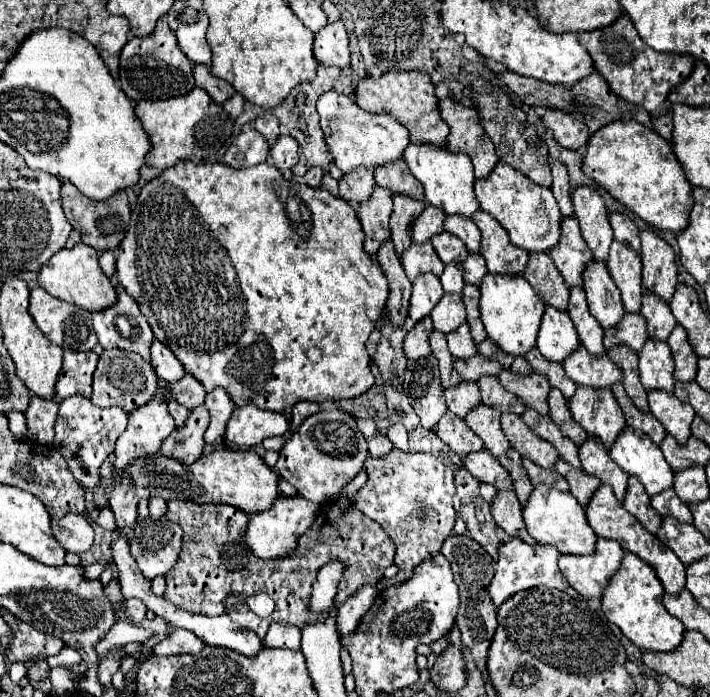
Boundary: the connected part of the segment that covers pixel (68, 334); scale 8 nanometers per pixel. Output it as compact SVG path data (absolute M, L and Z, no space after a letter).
M40 286L30 292L30 316L34 318L34 322L42 330L42 334L64 350L92 350L98 344L96 334L92 332L92 314L88 310L82 310L74 304L68 304L68 302L62 302L58 298L50 296Z

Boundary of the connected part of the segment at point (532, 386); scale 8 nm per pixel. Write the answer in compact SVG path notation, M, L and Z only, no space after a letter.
M500 372L498 376L504 390L518 396L526 408L536 410L540 416L548 416L548 392L550 384L540 374L512 376L510 372Z

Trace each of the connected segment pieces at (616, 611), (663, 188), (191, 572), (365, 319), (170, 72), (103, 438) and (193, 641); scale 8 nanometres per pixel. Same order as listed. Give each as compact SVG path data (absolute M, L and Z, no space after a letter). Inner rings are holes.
M626 552L622 568L618 568L616 576L610 580L602 596L602 612L640 650L674 652L684 638L684 624L668 614L668 610L662 604L662 596L664 588L658 576L654 574L652 566L640 560L638 556Z
M616 120L594 132L582 160L586 178L604 188L644 222L660 230L682 232L692 210L692 186L678 164L670 142L636 120Z
M168 500L166 518L184 530L184 544L178 562L166 574L168 586L164 600L192 614L222 616L224 598L228 594L242 592L246 596L256 596L258 592L264 592L276 602L276 610L268 618L260 618L246 604L236 606L230 612L232 622L256 632L260 638L266 636L272 622L288 622L304 628L306 624L328 618L328 612L310 612L312 584L316 582L318 570L324 564L332 560L340 560L344 564L344 572L338 582L338 594L334 598L334 606L340 608L340 604L354 596L362 586L376 586L384 578L384 570L394 562L394 544L380 524L366 518L354 508L354 504L342 508L340 500L324 502L318 512L318 522L314 522L304 532L304 536L298 538L294 552L290 556L282 556L280 560L260 560L250 552L248 544L244 542L246 514L240 512L240 508L232 508L228 504Z
M180 160L176 166L166 168L158 178L150 180L140 190L130 228L118 246L116 280L118 286L122 286L140 304L140 310L148 318L156 340L166 344L176 354L186 372L198 378L206 392L222 386L232 396L236 406L254 402L262 410L286 412L300 400L322 402L326 398L356 398L374 384L374 376L370 372L370 356L364 344L384 310L388 284L380 272L380 266L372 262L362 246L364 230L354 208L324 188L310 188L304 182L296 182L268 162L236 170L226 164L194 164L190 160ZM236 244L272 244L272 248L236 248Z
M164 18L156 22L156 30L146 38L132 38L120 54L120 86L132 102L146 98L184 96L194 88L192 62L178 48L176 36Z
M76 394L60 402L56 420L56 440L53 446L60 450L70 472L86 490L92 492L100 486L100 466L114 452L116 438L124 432L126 424L128 416L120 406L98 408L84 394Z
M174 630L164 638L164 642L152 648L152 656L170 656L170 654L196 654L204 648L204 640L200 640L194 632L188 630Z

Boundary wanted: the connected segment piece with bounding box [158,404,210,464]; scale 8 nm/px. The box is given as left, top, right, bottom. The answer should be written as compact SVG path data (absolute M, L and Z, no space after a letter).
M204 404L194 408L190 412L188 420L184 422L184 426L176 428L164 440L158 454L176 458L184 464L192 464L194 460L198 460L204 450L204 432L208 428L208 420L210 420L210 412Z

